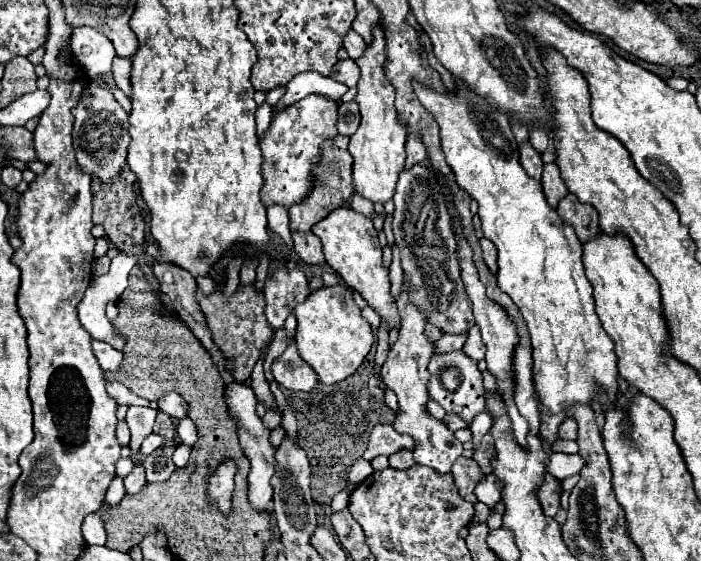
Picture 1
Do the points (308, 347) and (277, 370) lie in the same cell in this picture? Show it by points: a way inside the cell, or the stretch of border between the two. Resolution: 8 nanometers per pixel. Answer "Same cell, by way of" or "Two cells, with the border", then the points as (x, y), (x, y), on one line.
Two cells, with the border (293, 340), (296, 343), (300, 356), (316, 371), (319, 381)

